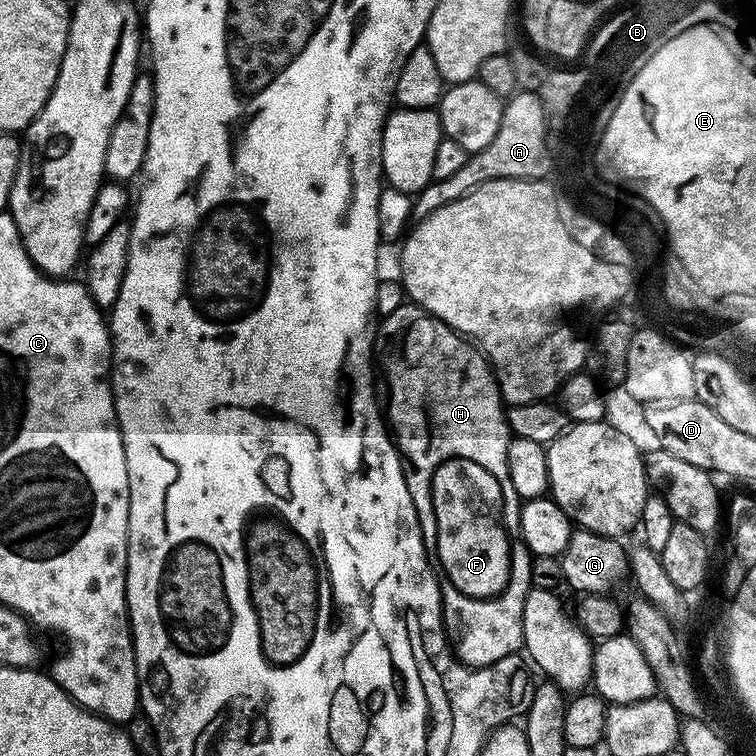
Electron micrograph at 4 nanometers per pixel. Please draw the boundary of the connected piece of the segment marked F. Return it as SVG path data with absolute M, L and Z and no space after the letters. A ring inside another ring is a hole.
M473 459L444 460L431 480L436 524L434 552L442 564L443 575L468 597L488 600L504 592L509 584L512 548L507 527L502 521L501 498L501 484Z

